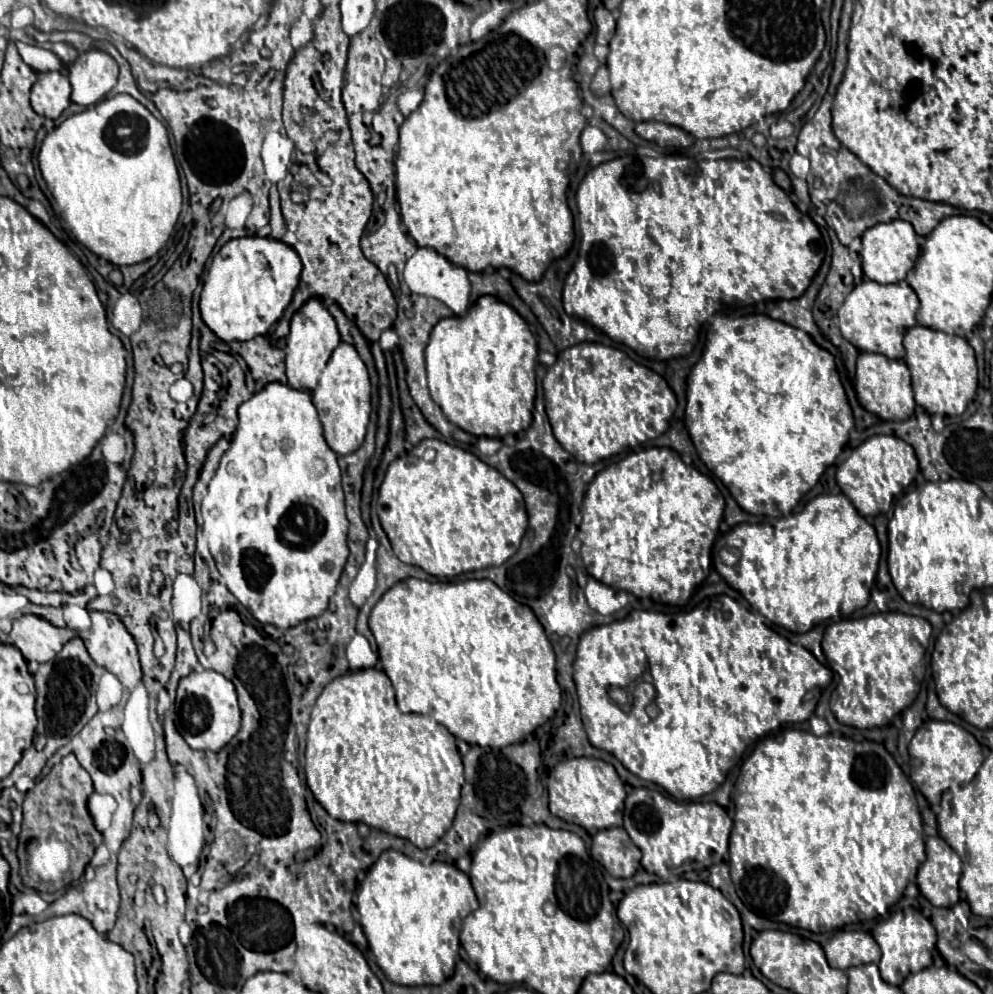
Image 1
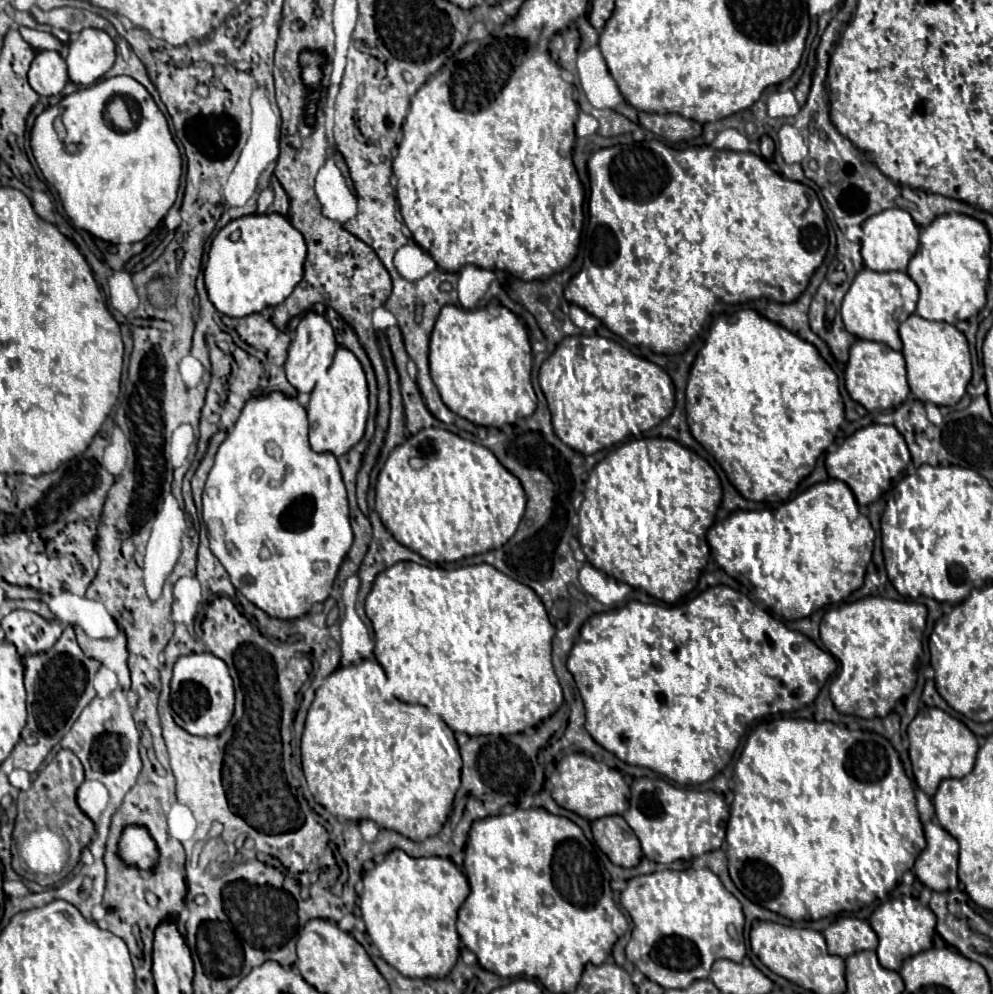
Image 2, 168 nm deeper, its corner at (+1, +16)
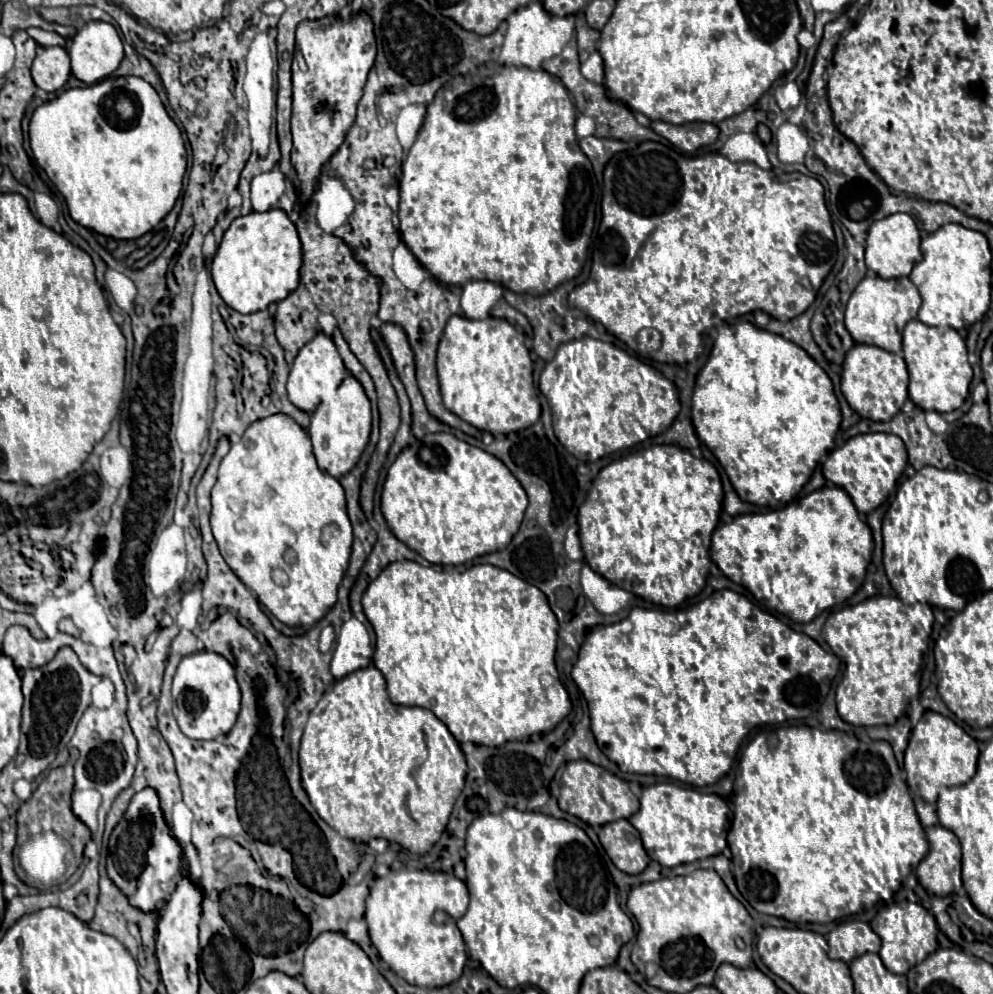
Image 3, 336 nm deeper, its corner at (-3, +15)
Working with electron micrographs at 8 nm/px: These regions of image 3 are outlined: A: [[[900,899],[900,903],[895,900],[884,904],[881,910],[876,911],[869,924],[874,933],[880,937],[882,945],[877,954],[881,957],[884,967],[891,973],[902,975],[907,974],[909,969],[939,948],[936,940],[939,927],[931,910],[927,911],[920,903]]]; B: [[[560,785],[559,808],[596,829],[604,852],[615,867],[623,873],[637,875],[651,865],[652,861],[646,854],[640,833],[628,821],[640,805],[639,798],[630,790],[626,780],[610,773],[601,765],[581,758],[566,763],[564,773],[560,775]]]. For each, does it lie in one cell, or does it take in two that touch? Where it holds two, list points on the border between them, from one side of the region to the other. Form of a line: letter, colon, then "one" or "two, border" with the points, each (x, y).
A: one
B: two, border (627, 820), (620, 818), (612, 822), (606, 822), (596, 829)

